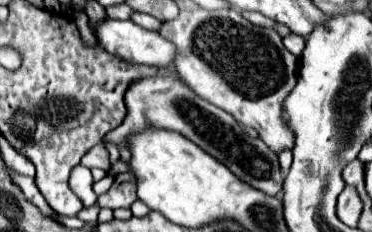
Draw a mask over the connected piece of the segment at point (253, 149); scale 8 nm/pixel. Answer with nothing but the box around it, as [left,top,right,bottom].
[103,76,283,196]

